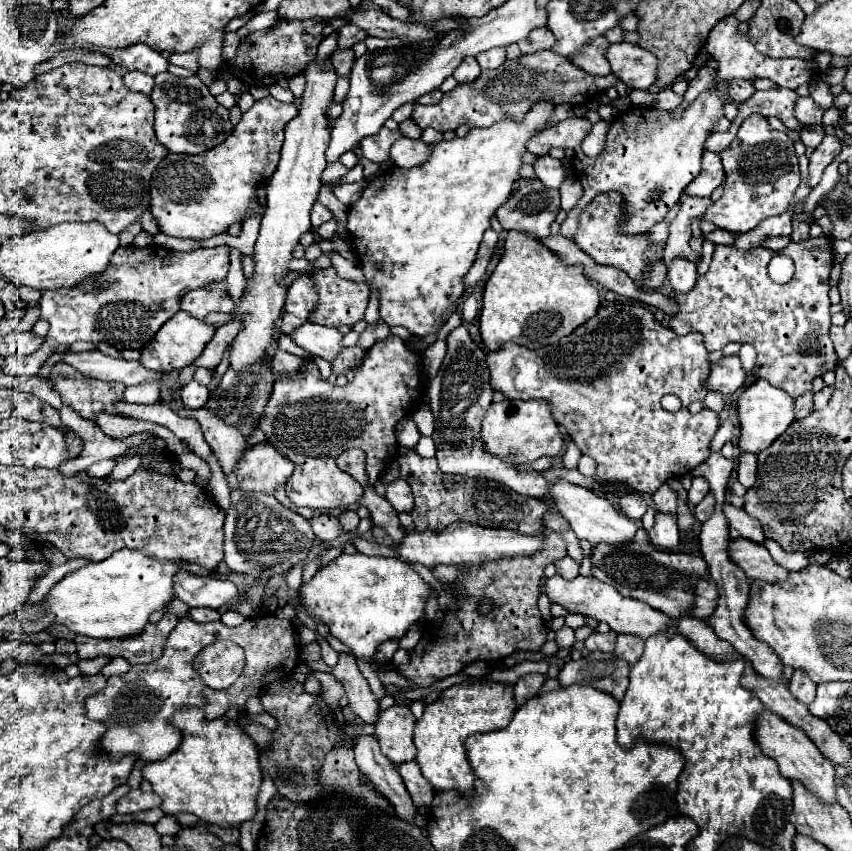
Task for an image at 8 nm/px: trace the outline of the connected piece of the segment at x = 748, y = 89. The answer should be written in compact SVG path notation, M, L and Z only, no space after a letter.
M732 80L728 96L730 96L734 102L742 104L742 102L746 102L754 92L756 92L756 90L754 90L754 84L752 84L750 80Z

